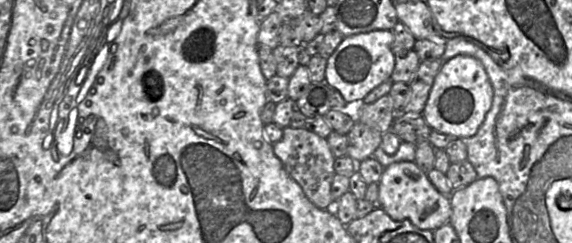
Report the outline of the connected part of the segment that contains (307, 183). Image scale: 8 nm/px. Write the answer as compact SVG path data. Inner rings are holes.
M286 127L280 141L272 145L273 153L279 160L288 176L302 189L308 200L318 209L333 209L331 183L335 175L334 160L336 159L327 143L315 133L305 129Z

